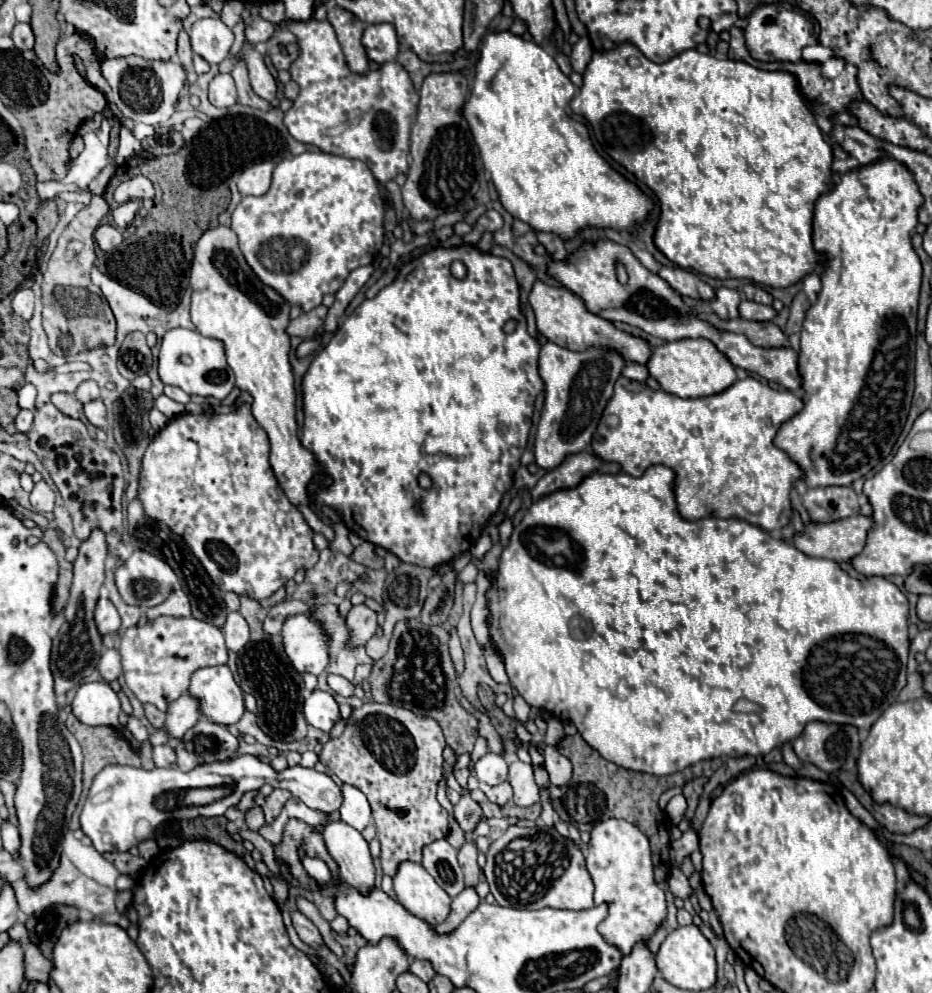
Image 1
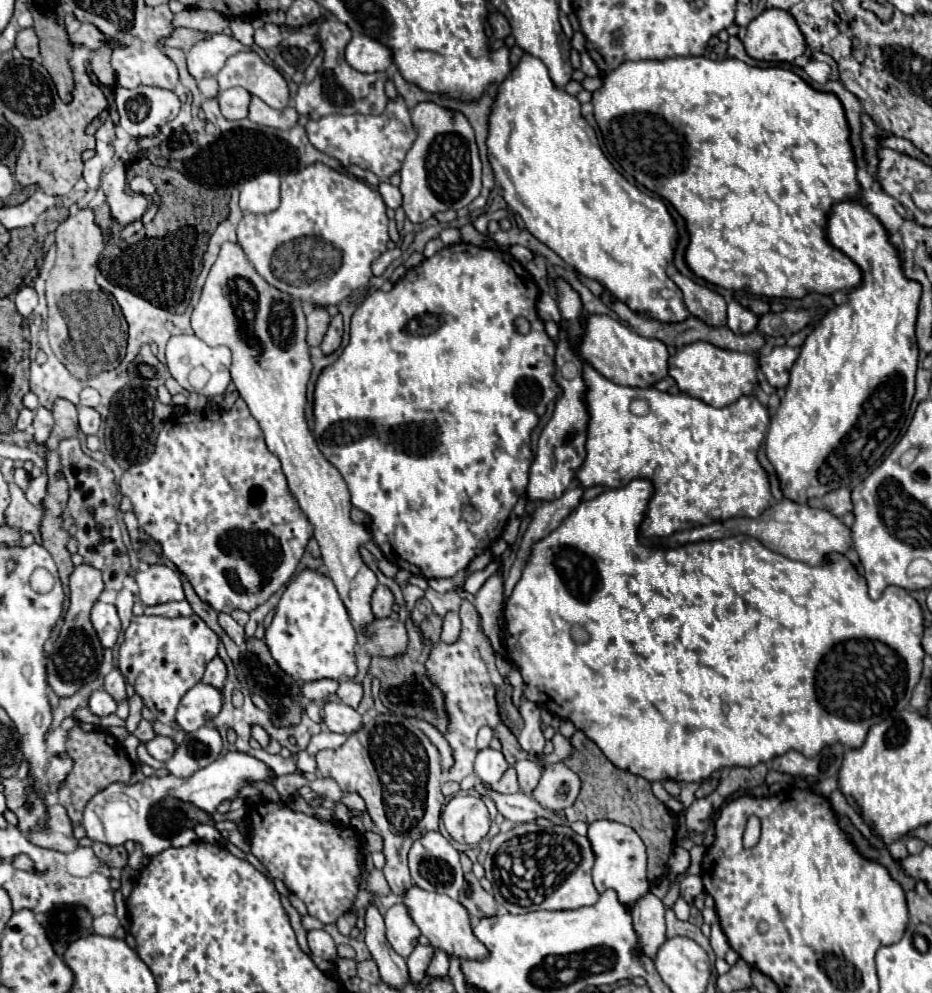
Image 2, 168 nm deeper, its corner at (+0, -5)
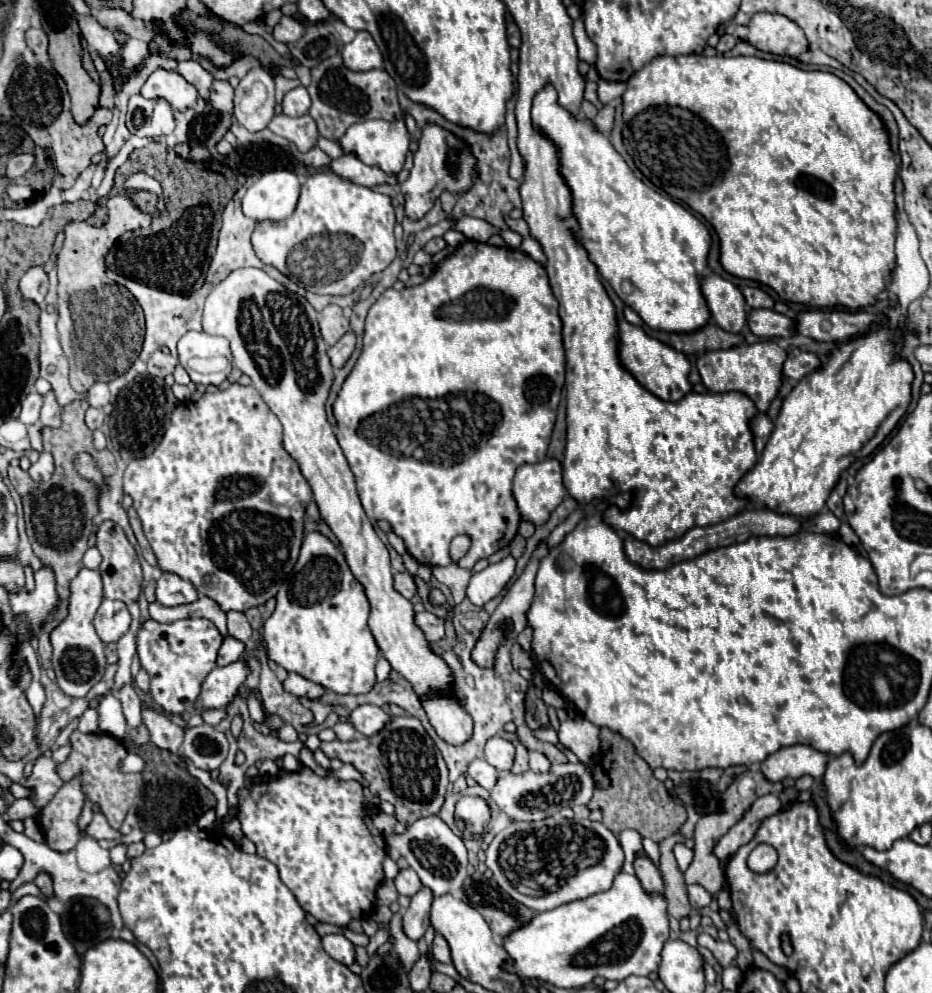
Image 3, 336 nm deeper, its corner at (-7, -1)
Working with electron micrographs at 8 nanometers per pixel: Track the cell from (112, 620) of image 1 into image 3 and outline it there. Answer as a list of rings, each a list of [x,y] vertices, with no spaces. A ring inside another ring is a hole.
[[[104,598],[100,608],[96,610],[94,626],[104,644],[118,642],[130,626],[130,612],[128,612],[126,604],[120,600]]]

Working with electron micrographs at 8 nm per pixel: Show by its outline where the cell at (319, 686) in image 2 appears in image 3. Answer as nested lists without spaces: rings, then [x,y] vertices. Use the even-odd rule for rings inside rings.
[[[288,674],[286,680],[284,680],[284,690],[294,694],[294,696],[302,696],[302,698],[308,698],[308,700],[316,700],[324,694],[324,688],[316,682],[310,682],[298,674]]]

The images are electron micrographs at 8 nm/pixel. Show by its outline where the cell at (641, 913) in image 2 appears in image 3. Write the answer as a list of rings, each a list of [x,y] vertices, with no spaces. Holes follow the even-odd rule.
[[[638,856],[634,860],[634,868],[636,868],[636,876],[640,878],[640,884],[644,886],[644,890],[648,890],[648,894],[662,894],[664,892],[664,882],[660,876],[660,870],[652,864],[650,858]]]

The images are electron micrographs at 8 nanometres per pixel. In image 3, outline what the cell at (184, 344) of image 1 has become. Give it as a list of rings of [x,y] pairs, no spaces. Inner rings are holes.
[[[186,332],[178,340],[178,358],[194,384],[222,386],[232,370],[230,342],[206,332]]]

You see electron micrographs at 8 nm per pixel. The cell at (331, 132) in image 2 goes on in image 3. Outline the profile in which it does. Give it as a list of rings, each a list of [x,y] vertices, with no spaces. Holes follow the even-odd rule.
[[[364,120],[364,122],[356,122],[352,124],[340,138],[338,144],[342,146],[342,150],[346,154],[354,154],[356,158],[360,158],[364,164],[368,166],[378,166],[380,170],[388,172],[388,174],[398,174],[404,166],[404,158],[410,146],[410,136],[406,130],[404,120],[396,120],[396,122],[384,122],[384,120]]]

